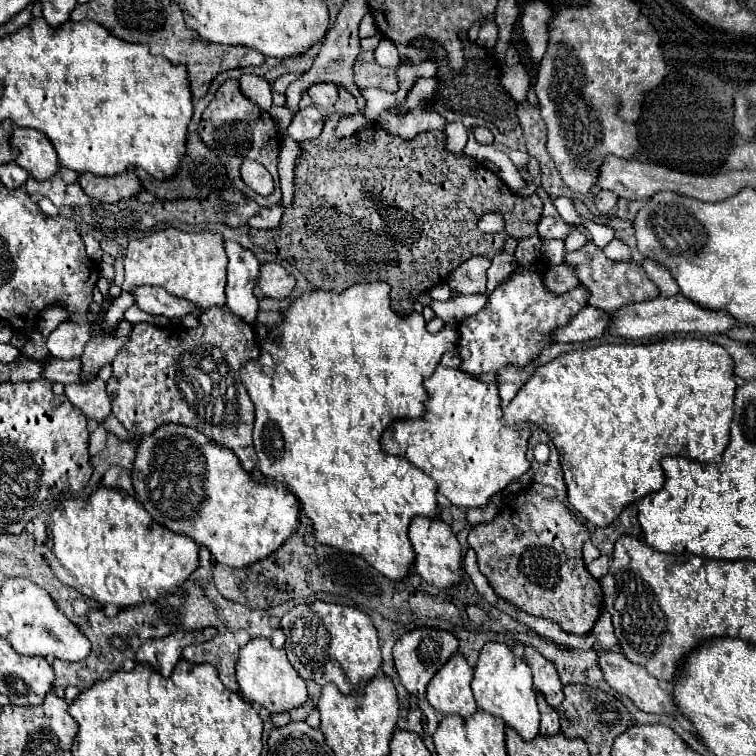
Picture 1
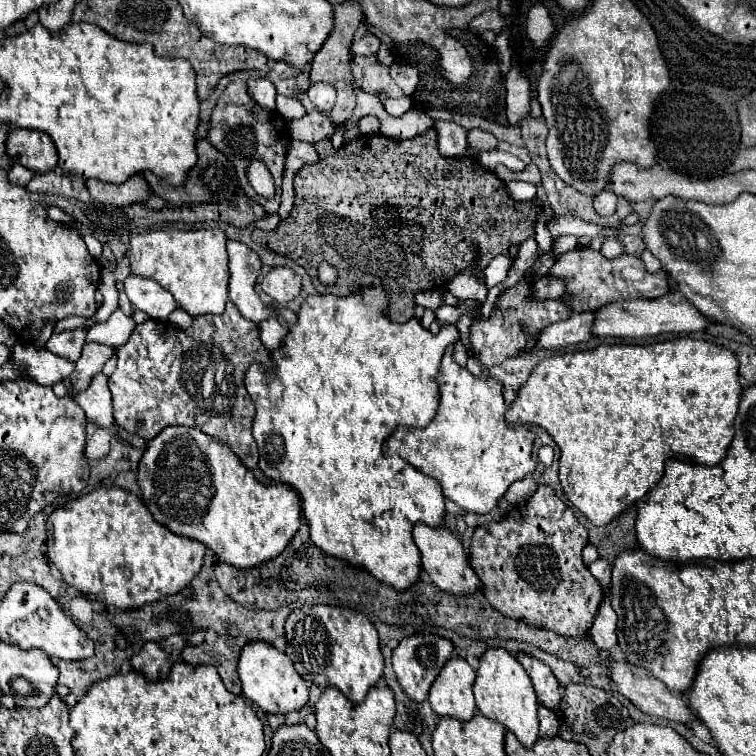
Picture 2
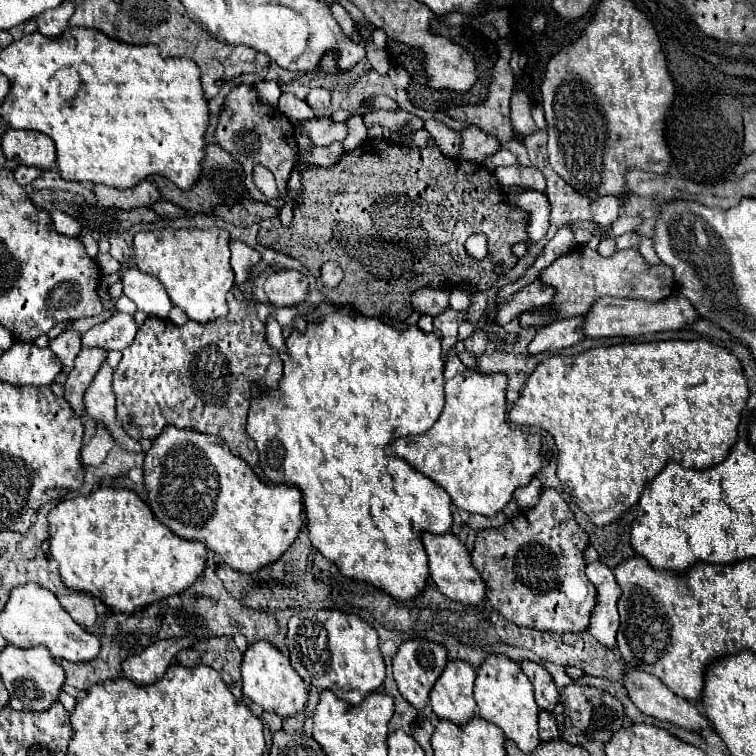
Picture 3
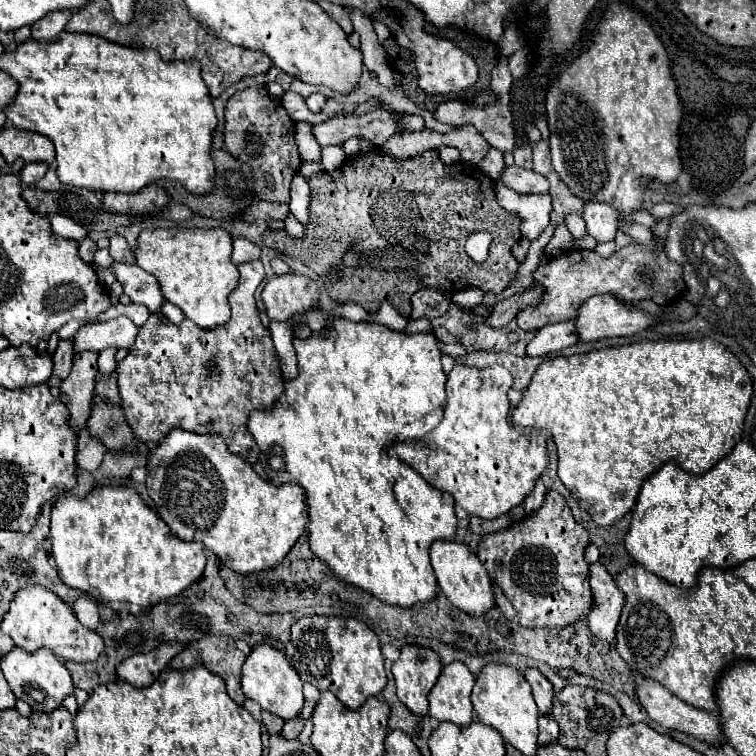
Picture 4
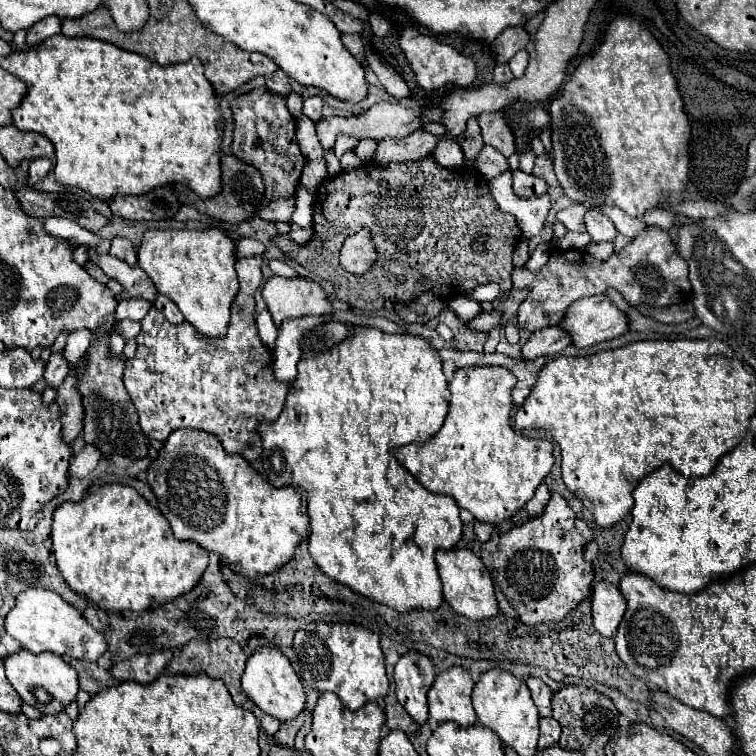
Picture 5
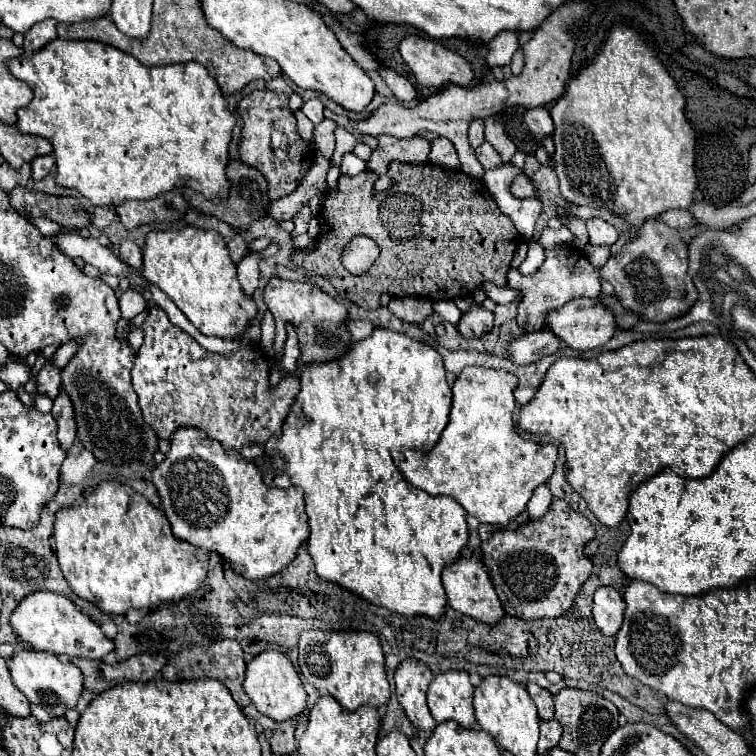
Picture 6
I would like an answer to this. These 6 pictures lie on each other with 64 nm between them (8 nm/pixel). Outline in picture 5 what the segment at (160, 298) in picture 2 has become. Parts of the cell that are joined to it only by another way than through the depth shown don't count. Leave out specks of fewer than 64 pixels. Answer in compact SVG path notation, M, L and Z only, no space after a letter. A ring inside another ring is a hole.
M90 250L90 260L94 264L98 264L106 272L108 278L118 280L132 298L144 298L150 304L156 302L158 290L152 284L152 280L148 280L148 274L140 266L128 266L110 254L100 256L100 254L96 254L96 250Z

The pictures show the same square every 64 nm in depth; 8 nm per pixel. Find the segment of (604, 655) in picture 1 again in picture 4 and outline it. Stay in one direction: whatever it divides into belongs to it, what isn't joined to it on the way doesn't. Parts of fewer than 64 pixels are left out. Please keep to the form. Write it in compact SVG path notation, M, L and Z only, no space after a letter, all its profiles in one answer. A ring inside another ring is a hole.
M642 678L640 682L636 682L636 700L640 702L640 706L648 712L648 716L652 720L656 720L658 724L662 724L664 728L672 728L672 730L680 730L686 732L702 742L708 744L716 744L718 740L722 740L722 732L720 732L720 724L718 724L718 716L700 708L694 708L690 704L686 704L684 700L676 698L672 692L668 692L660 682L650 680L650 678Z

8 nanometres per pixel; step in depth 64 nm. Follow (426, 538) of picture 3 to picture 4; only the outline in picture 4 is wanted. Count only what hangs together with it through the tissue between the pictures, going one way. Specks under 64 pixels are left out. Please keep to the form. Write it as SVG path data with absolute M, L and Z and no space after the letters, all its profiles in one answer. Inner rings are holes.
M438 540L432 542L430 546L430 560L432 560L432 568L436 574L436 582L440 586L440 590L448 596L448 600L472 614L472 616L480 616L486 610L490 610L494 606L494 598L492 598L492 586L490 586L490 578L484 572L484 566L480 564L478 558L474 558L474 554L470 552L468 546L454 542L454 540Z

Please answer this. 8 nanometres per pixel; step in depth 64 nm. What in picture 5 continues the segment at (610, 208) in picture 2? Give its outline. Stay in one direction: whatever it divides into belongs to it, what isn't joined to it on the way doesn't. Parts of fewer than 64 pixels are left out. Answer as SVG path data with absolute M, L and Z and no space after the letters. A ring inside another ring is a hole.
M588 208L586 232L592 236L592 242L610 242L616 238L616 228L612 220L608 220L608 216L598 208Z

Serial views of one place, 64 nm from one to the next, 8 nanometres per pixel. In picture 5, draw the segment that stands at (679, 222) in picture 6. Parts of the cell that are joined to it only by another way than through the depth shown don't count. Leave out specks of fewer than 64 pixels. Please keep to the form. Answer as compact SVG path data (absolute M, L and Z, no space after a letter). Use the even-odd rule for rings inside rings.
M656 208L656 210L652 210L652 212L646 212L642 218L644 218L644 224L660 226L660 228L664 228L664 230L668 230L668 228L672 226L672 222L674 222L674 214L666 212L666 210L660 210L660 208Z

